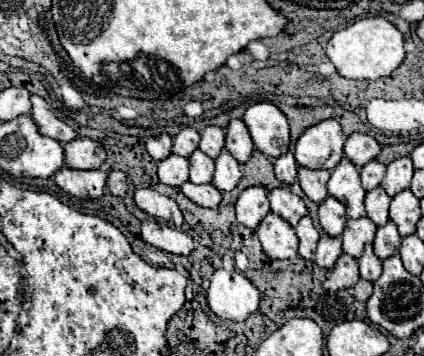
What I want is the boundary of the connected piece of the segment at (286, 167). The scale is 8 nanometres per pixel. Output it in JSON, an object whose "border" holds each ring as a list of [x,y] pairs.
{"border":[[[285,152],[275,158],[275,176],[285,184],[293,184],[297,180],[297,162],[293,152]]]}

